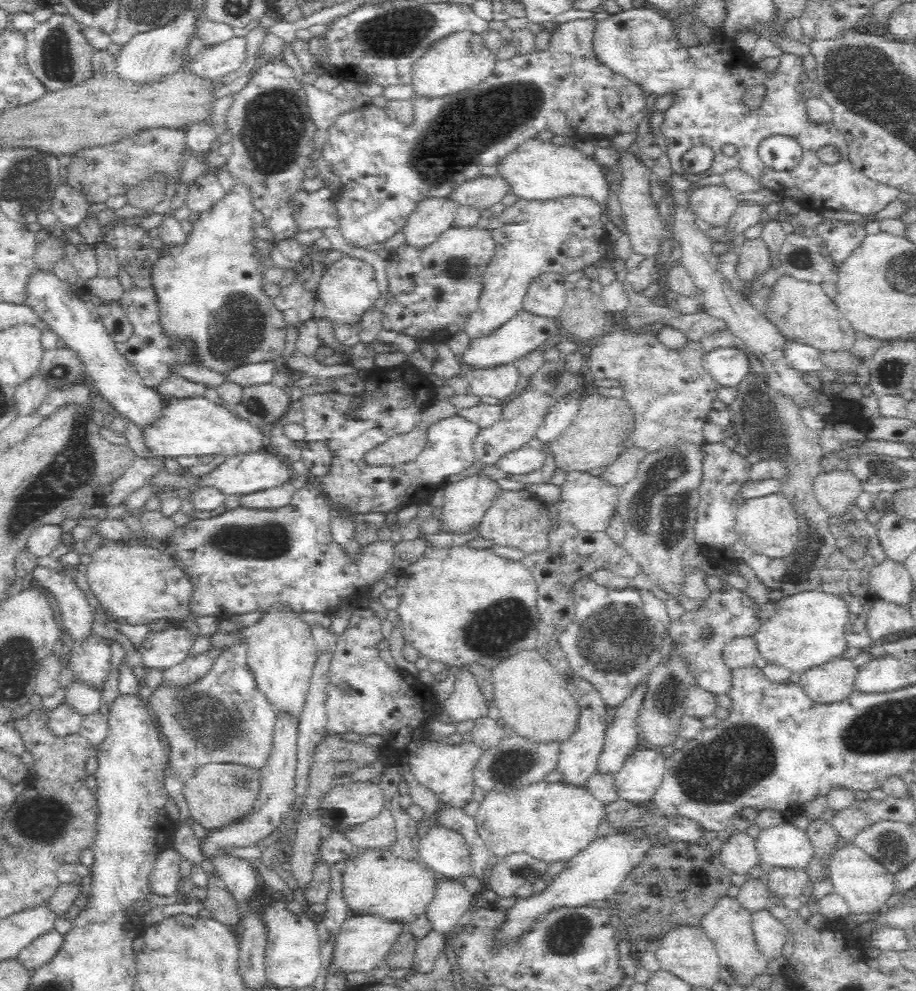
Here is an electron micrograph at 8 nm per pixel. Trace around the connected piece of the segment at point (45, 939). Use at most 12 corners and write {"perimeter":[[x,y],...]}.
{"perimeter":[[54,929],[17,954],[24,967],[38,970],[58,954],[65,941]]}

